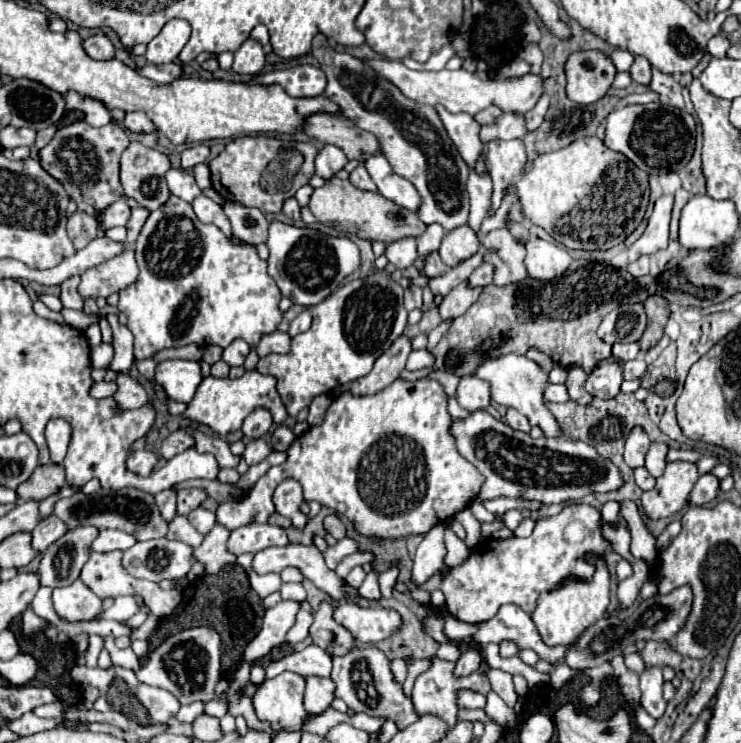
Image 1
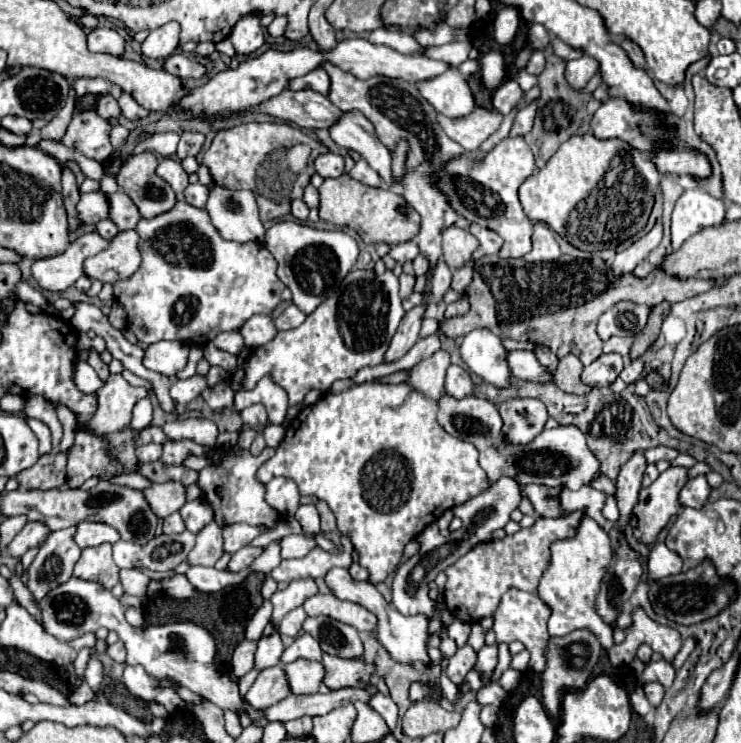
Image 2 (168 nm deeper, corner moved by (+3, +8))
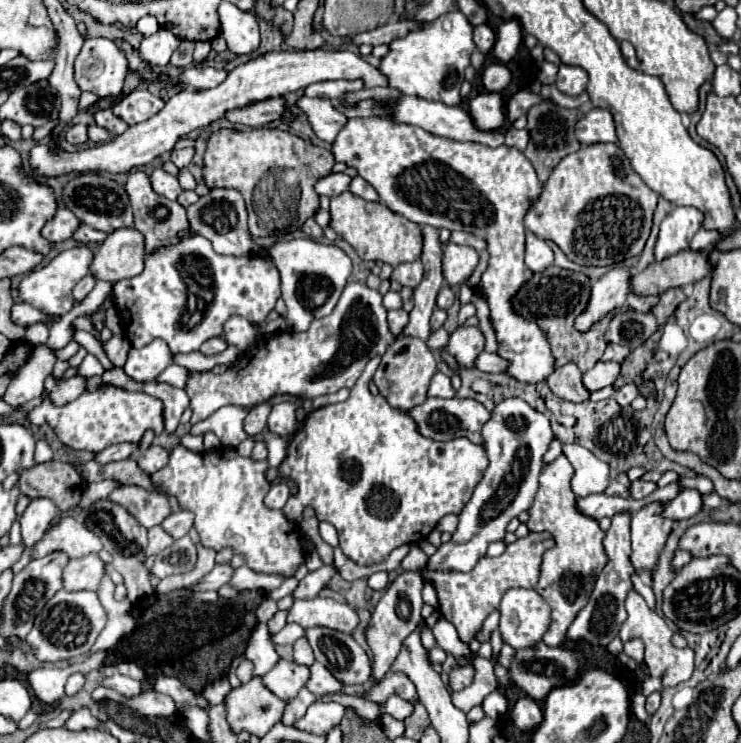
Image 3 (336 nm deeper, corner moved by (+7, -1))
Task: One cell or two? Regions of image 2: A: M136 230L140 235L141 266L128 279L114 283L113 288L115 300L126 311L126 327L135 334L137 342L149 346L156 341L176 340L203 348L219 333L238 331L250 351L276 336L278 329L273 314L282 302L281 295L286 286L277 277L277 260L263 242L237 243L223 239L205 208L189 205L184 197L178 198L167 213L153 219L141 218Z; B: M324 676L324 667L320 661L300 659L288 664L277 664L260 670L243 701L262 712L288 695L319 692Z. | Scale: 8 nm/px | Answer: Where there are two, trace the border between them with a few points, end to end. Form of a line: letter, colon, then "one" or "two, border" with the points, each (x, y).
A: two, border (272, 316), (255, 313), (238, 330)
B: two, border (282, 664), (288, 688), (292, 693)

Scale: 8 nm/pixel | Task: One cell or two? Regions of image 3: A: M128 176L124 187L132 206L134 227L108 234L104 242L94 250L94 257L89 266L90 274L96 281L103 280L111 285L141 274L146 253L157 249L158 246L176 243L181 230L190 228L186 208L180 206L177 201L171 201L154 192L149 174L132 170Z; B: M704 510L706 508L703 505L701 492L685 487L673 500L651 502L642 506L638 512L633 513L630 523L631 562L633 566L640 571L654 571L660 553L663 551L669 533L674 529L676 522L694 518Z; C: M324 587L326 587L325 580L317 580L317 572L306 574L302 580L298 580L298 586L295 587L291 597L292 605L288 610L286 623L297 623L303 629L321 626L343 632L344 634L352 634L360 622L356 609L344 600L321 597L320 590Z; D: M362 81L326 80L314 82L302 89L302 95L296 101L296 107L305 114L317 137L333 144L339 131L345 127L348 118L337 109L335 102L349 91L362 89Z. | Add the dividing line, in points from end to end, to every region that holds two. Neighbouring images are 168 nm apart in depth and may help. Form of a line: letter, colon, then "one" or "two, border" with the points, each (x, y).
A: two, border (134, 226), (143, 238), (146, 252)
B: two, border (668, 501), (664, 505), (662, 514), (675, 522)
C: two, border (319, 595), (308, 599), (294, 598), (292, 600)
D: two, border (302, 95), (327, 97), (334, 102)

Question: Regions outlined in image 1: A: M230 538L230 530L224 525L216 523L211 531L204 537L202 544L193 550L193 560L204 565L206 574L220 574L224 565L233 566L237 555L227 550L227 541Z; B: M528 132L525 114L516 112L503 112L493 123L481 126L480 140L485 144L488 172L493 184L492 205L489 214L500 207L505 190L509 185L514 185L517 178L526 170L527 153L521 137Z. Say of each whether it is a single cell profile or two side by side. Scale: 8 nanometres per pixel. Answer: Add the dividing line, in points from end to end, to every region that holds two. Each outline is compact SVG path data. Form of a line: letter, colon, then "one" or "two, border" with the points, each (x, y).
A: one
B: two, border (520, 138), (491, 139), (485, 144)

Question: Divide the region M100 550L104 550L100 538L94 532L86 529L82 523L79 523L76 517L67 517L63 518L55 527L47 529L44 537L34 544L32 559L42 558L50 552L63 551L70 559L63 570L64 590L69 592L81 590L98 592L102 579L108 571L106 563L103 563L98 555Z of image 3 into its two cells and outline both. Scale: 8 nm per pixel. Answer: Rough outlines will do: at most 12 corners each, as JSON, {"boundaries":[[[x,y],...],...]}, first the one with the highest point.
{"boundaries":[[[76,517],[63,518],[34,544],[32,559],[63,551],[98,554],[103,542]],[[98,554],[72,558],[64,590],[98,592],[107,571]]]}

